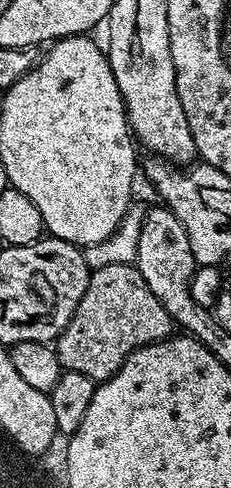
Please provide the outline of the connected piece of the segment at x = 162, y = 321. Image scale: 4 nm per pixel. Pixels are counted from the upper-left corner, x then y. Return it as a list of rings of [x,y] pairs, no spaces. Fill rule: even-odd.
[[[107,264],[107,268],[99,268],[90,273],[87,292],[83,292],[83,300],[79,300],[79,308],[75,308],[67,328],[63,328],[61,335],[55,339],[55,349],[62,370],[83,372],[83,376],[100,384],[112,378],[131,352],[150,346],[152,342],[166,341],[174,330],[172,316],[167,308],[163,308],[163,304],[159,304],[159,300],[155,300],[155,292],[147,288],[147,280],[143,280],[136,265]]]

